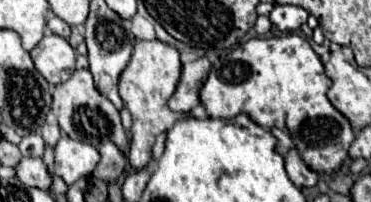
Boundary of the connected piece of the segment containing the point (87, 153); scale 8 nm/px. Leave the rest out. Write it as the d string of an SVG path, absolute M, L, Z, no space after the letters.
M61 136L55 146L55 176L63 178L67 184L75 184L79 178L91 176L99 162L99 152L79 140Z

